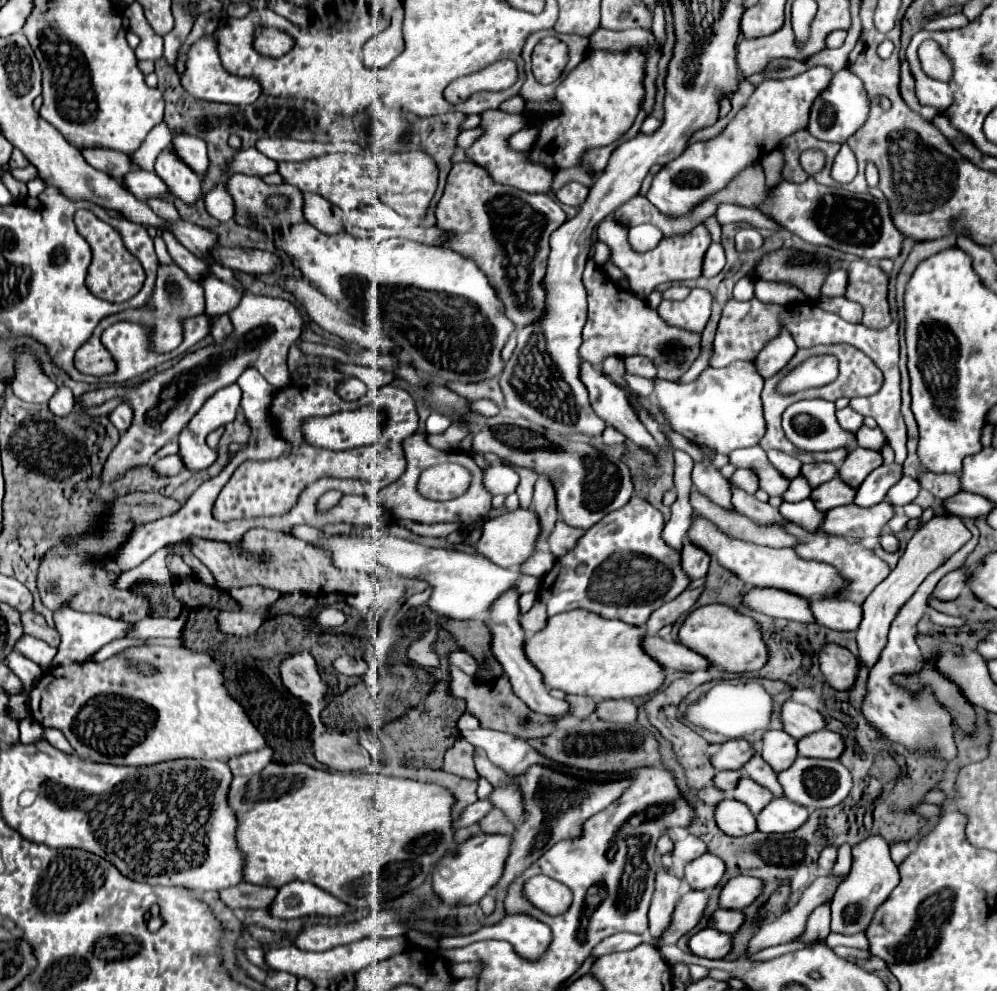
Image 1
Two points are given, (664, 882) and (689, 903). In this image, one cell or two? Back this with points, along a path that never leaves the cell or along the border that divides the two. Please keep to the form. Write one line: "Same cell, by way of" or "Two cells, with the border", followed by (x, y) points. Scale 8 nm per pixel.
Two cells, with the border (655, 944), (669, 928), (678, 900), (692, 889)

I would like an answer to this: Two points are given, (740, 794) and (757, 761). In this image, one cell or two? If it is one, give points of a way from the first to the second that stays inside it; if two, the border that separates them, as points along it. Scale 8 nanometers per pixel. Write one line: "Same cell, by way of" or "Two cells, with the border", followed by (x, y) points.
Two cells, with the border (744, 774), (752, 778), (754, 782), (757, 782), (758, 784), (764, 786), (764, 788), (768, 788), (768, 790), (771, 790), (775, 794), (775, 797)

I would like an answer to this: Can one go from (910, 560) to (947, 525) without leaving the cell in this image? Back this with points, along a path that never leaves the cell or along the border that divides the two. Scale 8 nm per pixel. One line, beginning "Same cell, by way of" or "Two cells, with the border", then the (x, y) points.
Same cell, by way of (933, 547)

